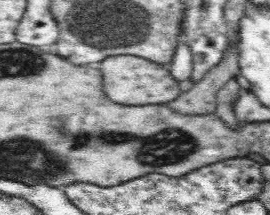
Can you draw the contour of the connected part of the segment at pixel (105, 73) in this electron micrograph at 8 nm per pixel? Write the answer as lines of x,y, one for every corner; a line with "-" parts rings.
131,55
107,57
99,63
101,71
101,91
103,95
119,105
161,105
165,101
173,101
177,97
177,83
169,79
167,69
157,67
145,59
137,59

